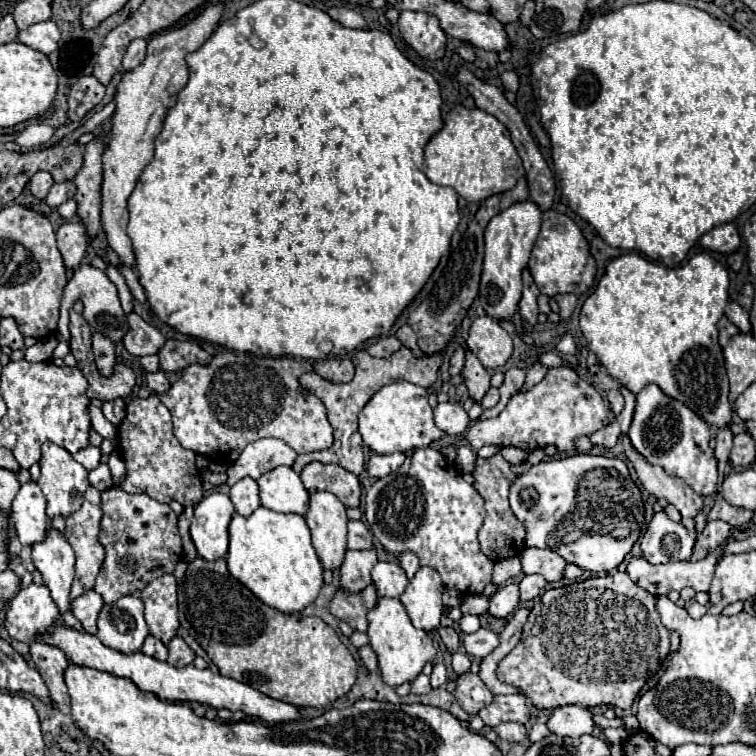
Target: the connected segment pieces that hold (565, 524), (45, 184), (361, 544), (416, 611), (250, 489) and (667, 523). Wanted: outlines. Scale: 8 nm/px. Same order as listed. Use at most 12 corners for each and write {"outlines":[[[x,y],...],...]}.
{"outlines":[[[543,460],[511,484],[527,546],[597,574],[645,522],[625,462]],[[37,172],[29,182],[31,194],[39,200],[47,196],[53,178]],[[349,520],[347,548],[373,546],[373,534],[361,520]],[[421,566],[399,600],[415,628],[429,632],[443,616],[441,576]],[[241,478],[231,486],[235,510],[251,516],[261,506],[253,478]],[[655,512],[641,538],[651,564],[689,560],[695,534]]]}

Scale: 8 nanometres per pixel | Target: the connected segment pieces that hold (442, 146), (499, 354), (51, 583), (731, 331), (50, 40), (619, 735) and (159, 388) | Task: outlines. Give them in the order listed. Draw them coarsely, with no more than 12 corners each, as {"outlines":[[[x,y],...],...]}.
{"outlines":[[[455,106],[425,146],[425,176],[467,202],[525,176],[509,130]],[[489,316],[473,320],[467,348],[487,370],[513,354],[511,336]],[[49,526],[33,564],[61,612],[69,610],[73,546]],[[725,316],[719,320],[719,344],[725,348],[729,338],[739,332]],[[51,20],[33,24],[17,40],[33,50],[51,54],[59,28]],[[605,728],[603,734],[611,744],[627,738],[623,728]],[[163,370],[147,374],[147,384],[155,394],[171,386]]]}

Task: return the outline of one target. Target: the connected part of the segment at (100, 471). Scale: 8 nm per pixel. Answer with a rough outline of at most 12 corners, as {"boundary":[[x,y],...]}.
{"boundary":[[107,464],[89,472],[89,482],[97,490],[113,486]]}

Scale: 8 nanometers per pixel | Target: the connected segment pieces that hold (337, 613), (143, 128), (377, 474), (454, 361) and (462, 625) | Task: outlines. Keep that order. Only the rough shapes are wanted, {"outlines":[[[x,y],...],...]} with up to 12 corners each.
{"outlines":[[[369,584],[361,592],[339,588],[329,612],[353,630],[367,630],[365,614],[377,602]],[[223,4],[153,34],[123,72],[103,152],[101,226],[135,264],[127,200],[153,160],[185,56],[211,38]],[[373,452],[367,462],[367,474],[383,478],[397,470],[405,454],[389,456]],[[457,348],[449,360],[449,374],[461,374],[465,348]],[[463,615],[461,632],[470,634],[481,627],[478,616]]]}

